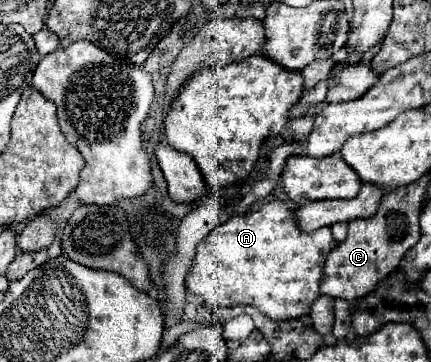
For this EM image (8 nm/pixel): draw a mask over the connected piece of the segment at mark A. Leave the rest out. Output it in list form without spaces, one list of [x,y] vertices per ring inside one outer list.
[[[266,202],[258,210],[246,214],[232,214],[230,220],[216,226],[198,244],[194,266],[186,276],[186,290],[200,296],[208,308],[250,304],[260,308],[272,320],[300,318],[310,312],[312,302],[320,296],[324,260],[336,244],[338,242],[332,238],[330,228],[320,228],[316,232],[300,232],[286,202]]]

